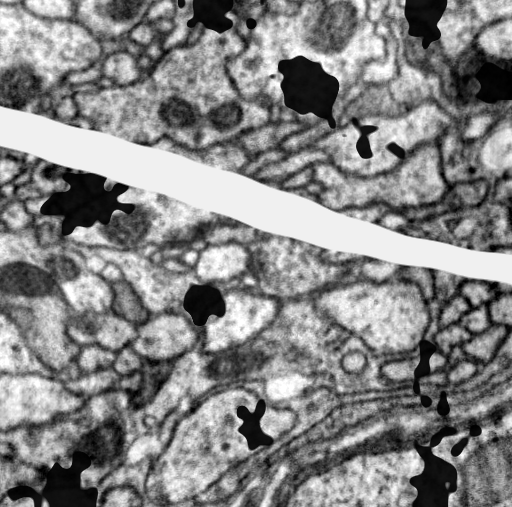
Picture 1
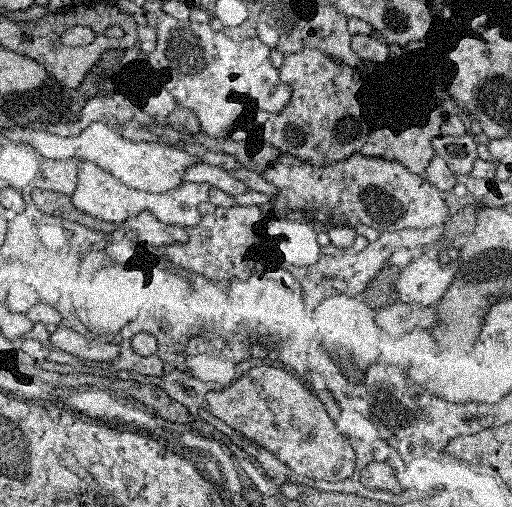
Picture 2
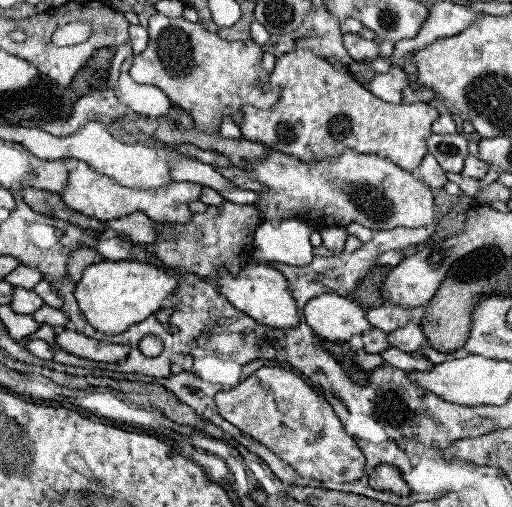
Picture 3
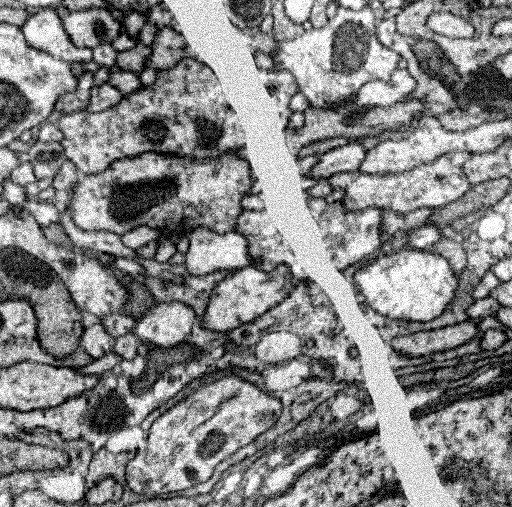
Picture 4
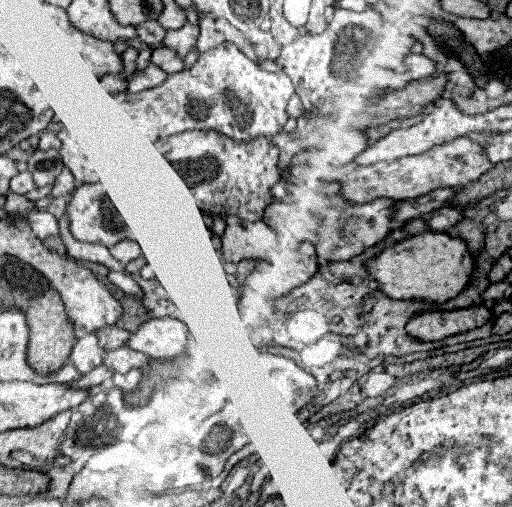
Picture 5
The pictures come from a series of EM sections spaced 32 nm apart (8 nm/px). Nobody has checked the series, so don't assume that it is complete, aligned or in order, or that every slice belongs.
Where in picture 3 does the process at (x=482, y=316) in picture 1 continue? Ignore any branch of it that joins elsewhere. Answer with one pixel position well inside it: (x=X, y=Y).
(x=23, y=302)

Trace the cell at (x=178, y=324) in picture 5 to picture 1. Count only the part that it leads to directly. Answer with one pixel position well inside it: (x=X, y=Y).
(x=165, y=335)

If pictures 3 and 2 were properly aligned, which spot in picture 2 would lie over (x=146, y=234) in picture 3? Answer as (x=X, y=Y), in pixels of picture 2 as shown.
(x=154, y=235)

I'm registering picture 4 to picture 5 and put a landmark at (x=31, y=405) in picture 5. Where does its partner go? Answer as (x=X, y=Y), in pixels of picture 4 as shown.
(x=51, y=386)

